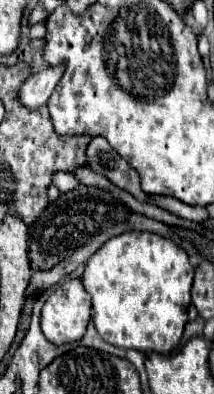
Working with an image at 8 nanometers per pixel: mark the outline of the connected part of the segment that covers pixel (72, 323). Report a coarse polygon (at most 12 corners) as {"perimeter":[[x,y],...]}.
{"perimeter":[[80,279],[64,281],[42,307],[54,345],[84,337],[92,301]]}

